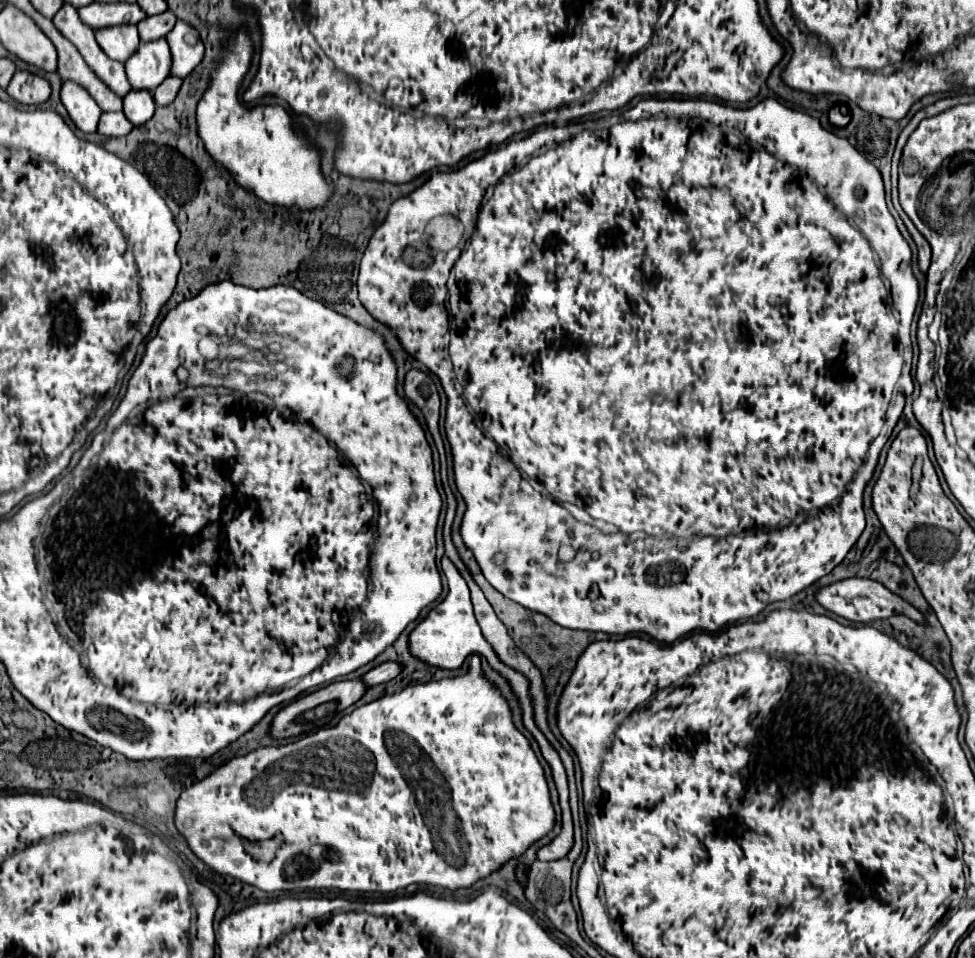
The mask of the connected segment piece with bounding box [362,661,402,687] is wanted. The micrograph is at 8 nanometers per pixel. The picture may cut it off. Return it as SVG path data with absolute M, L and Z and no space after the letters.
M388 661L388 663L382 663L382 665L374 667L374 669L368 671L366 675L362 675L362 683L364 683L366 687L374 687L374 685L380 685L380 683L386 683L386 681L394 679L400 671L402 671L402 667L400 667L398 663Z

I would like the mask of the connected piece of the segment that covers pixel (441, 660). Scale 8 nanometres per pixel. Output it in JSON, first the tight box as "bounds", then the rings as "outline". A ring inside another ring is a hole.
{"bounds":[408,557,574,861],"outline":[[[442,557],[440,567],[442,567],[442,571],[444,571],[444,575],[446,575],[446,581],[448,581],[448,589],[450,589],[450,591],[448,591],[446,599],[444,599],[440,605],[436,605],[436,607],[412,629],[412,633],[408,635],[408,649],[410,649],[410,655],[416,657],[416,659],[420,659],[422,663],[430,663],[430,665],[440,667],[440,669],[460,669],[466,657],[470,657],[470,655],[480,655],[480,657],[484,657],[484,659],[488,661],[488,665],[490,665],[496,673],[500,673],[502,677],[506,677],[506,681],[510,683],[510,687],[512,687],[512,691],[514,691],[514,695],[516,695],[516,699],[518,699],[518,705],[520,705],[520,709],[522,709],[522,723],[524,723],[524,727],[526,727],[526,729],[532,733],[532,737],[538,741],[540,751],[542,751],[542,757],[544,757],[544,759],[548,761],[548,765],[552,767],[552,777],[554,777],[556,791],[558,791],[558,797],[560,797],[562,829],[560,829],[560,833],[558,833],[548,845],[544,845],[544,847],[540,847],[540,849],[536,851],[536,857],[538,857],[538,861],[554,861],[554,859],[560,859],[560,857],[564,857],[564,855],[570,851],[570,847],[572,847],[572,843],[574,843],[572,815],[570,815],[570,805],[568,805],[568,783],[566,783],[564,765],[562,765],[558,753],[554,751],[554,747],[548,743],[548,739],[540,733],[540,729],[538,729],[536,723],[534,723],[532,705],[530,705],[530,695],[528,695],[528,679],[526,679],[522,673],[518,673],[518,671],[506,667],[506,665],[496,657],[496,653],[492,651],[492,647],[488,645],[488,641],[482,637],[480,627],[478,627],[478,623],[476,623],[476,619],[474,619],[474,613],[472,613],[472,603],[470,603],[468,585],[466,585],[466,581],[462,579],[462,575],[458,573],[458,569],[452,565],[452,561],[450,561],[448,557]]]}

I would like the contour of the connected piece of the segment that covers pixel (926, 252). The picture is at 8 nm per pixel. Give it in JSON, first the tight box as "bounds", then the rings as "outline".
{"bounds":[896,209,930,273],"outline":[[[896,209],[896,211],[900,213],[900,217],[902,217],[904,225],[908,227],[908,231],[910,231],[912,239],[914,239],[914,241],[916,241],[916,245],[918,245],[918,265],[920,265],[920,271],[922,271],[922,273],[926,273],[926,271],[928,271],[928,265],[930,265],[930,245],[928,245],[928,241],[920,235],[920,231],[914,227],[914,223],[908,219],[908,215],[906,215],[902,209]]]}

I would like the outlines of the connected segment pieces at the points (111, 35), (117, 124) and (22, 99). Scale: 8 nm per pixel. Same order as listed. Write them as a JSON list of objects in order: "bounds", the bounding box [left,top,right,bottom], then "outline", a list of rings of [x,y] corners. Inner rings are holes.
[{"bounds":[96,25,140,61],"outline":[[[122,25],[122,27],[106,27],[96,31],[96,41],[102,47],[102,51],[114,59],[114,61],[128,61],[132,53],[136,53],[140,45],[138,29],[134,25]]]},{"bounds":[98,111,134,137],"outline":[[[122,111],[102,113],[100,123],[98,123],[98,133],[104,137],[124,137],[132,129],[134,129],[134,125],[124,117]]]},{"bounds":[6,71,52,105],"outline":[[[18,71],[12,77],[12,81],[10,81],[6,91],[18,103],[40,105],[40,103],[48,101],[52,89],[50,89],[50,83],[44,77],[34,75],[30,71]]]}]

